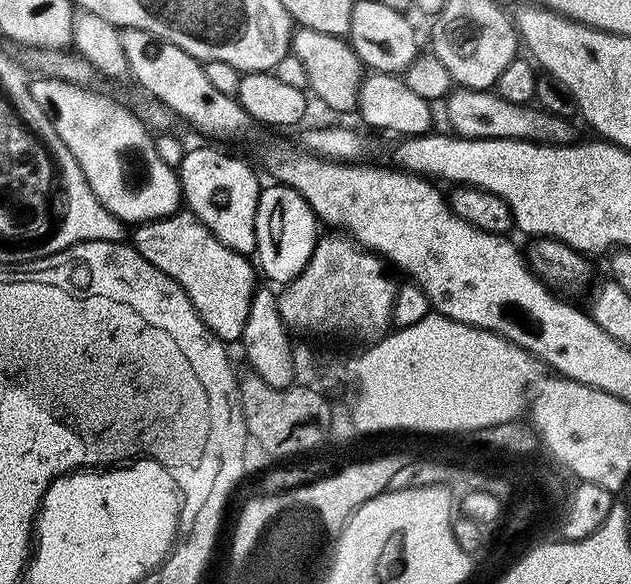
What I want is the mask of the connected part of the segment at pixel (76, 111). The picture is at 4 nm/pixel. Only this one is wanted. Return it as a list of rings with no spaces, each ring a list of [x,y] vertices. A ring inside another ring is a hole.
[[[37,77],[30,82],[29,87],[31,97],[35,97],[39,109],[43,109],[51,125],[55,125],[59,141],[63,141],[63,145],[67,145],[67,149],[75,153],[75,161],[79,161],[79,169],[83,169],[83,177],[87,177],[95,197],[99,197],[101,204],[116,219],[126,225],[150,223],[153,219],[174,214],[182,206],[178,172],[167,161],[163,161],[163,157],[159,157],[154,132],[142,120],[141,124],[127,108],[112,103],[107,96],[100,95],[97,91],[88,91],[88,86],[68,83],[62,79]]]

